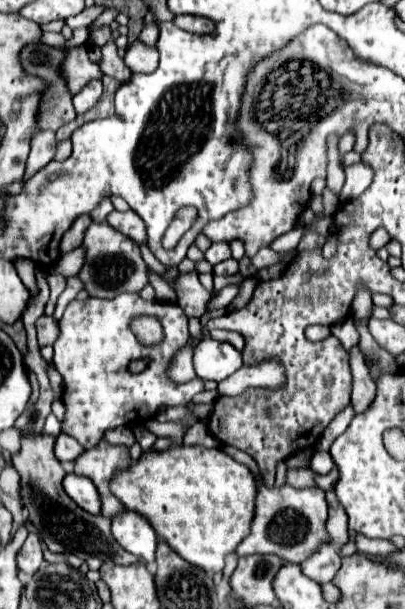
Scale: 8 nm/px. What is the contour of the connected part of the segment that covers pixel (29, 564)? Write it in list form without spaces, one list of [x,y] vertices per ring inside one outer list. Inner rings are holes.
[[[31,532],[25,540],[25,544],[21,546],[21,550],[17,552],[17,566],[27,574],[35,574],[39,570],[41,562],[43,562],[41,542],[39,542],[39,536],[35,532]]]

